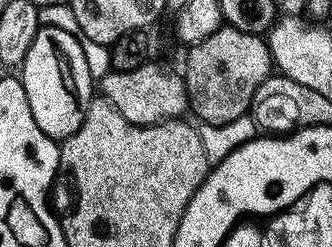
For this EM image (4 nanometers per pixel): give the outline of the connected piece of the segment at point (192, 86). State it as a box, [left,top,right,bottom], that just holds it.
[184,26,272,128]

